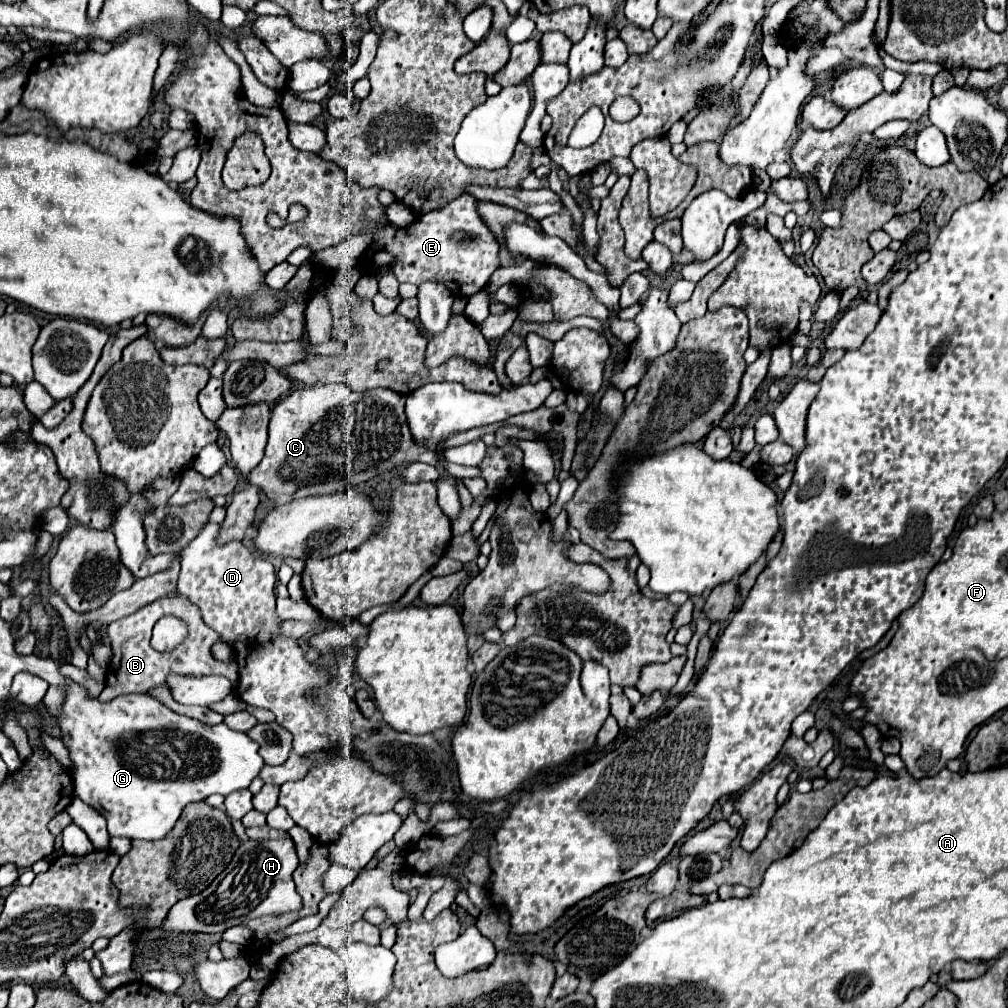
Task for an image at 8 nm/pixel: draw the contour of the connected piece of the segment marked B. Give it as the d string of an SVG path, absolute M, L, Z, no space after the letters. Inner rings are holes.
M184 595L158 599L158 601L142 607L140 611L110 623L108 625L108 639L110 639L114 655L112 655L112 661L106 669L106 687L98 697L100 701L110 701L110 699L124 695L124 693L148 693L152 687L164 685L168 673L182 673L182 675L196 675L196 677L224 675L226 679L230 679L236 685L236 677L238 677L236 665L216 661L210 655L212 643L220 641L218 633L214 633L210 627L204 625L204 621L200 617L200 609L196 605L192 605ZM166 615L172 615L172 617L178 617L180 621L184 621L188 627L188 635L172 651L154 651L150 647L152 629L154 629L156 621Z

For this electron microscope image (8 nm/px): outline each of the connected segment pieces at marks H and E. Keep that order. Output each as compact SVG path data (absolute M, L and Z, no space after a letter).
M288 837L244 841L236 849L230 865L226 867L226 873L220 873L206 887L206 891L186 897L170 909L166 921L162 923L164 935L158 937L158 941L170 941L172 937L182 933L224 933L230 927L246 925L246 921L252 921L262 915L298 911L302 899L296 893L292 881L292 873L298 863L300 861L296 855L294 841Z
M460 195L444 209L422 215L404 231L386 221L374 243L362 255L362 263L372 267L372 273L382 267L390 267L400 283L420 285L424 281L436 281L446 285L454 295L464 297L482 291L488 285L490 275L496 271L500 245L482 223L476 205L478 201L474 197Z

